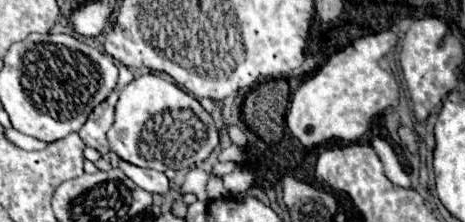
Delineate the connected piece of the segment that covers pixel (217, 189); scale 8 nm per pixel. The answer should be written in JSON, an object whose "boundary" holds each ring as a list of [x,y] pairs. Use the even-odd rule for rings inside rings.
{"boundary":[[[211,178],[211,180],[209,179],[207,190],[210,199],[215,199],[218,196],[229,197],[229,194],[225,192],[222,180],[218,178],[213,178],[213,179]]]}

